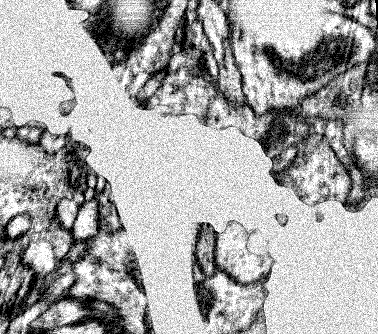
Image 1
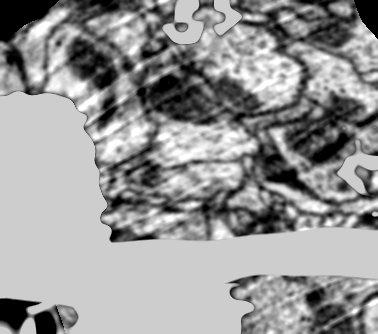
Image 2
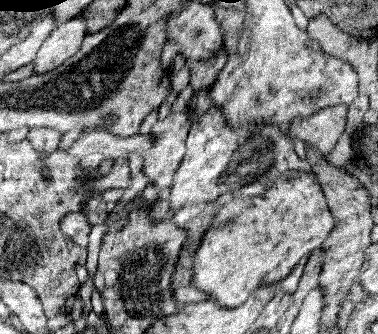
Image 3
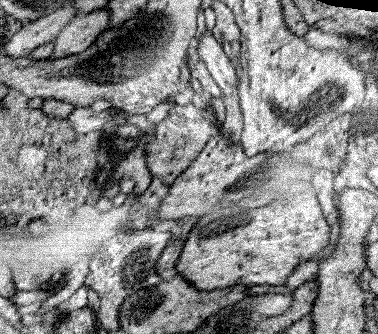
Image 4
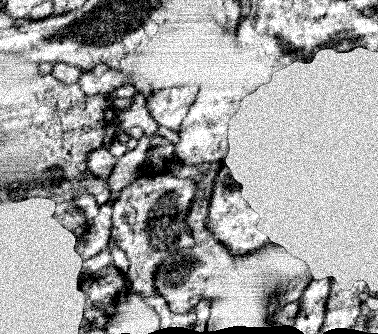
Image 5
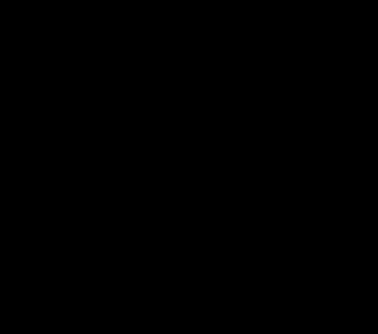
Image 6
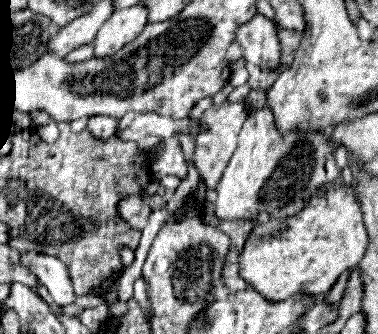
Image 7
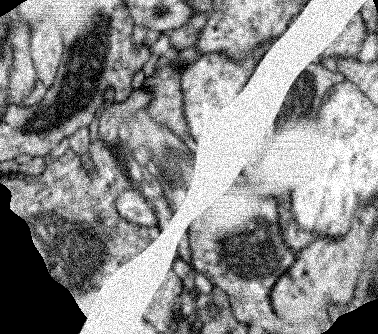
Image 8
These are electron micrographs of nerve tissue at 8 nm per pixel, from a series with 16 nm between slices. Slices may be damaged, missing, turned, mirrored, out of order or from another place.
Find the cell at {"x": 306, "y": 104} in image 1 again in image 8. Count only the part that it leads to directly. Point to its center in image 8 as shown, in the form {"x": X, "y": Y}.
{"x": 347, "y": 39}

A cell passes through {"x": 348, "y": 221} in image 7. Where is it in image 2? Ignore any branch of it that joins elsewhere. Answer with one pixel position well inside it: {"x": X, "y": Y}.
{"x": 251, "y": 74}

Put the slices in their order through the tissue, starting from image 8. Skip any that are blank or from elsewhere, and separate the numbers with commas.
8, 3, 7, 2, 5, 4, 1

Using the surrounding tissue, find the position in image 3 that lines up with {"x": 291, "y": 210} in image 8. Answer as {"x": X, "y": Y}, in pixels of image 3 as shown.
{"x": 196, "y": 256}

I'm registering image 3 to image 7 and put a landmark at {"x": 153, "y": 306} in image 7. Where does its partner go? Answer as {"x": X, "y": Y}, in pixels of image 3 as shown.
{"x": 109, "y": 320}

